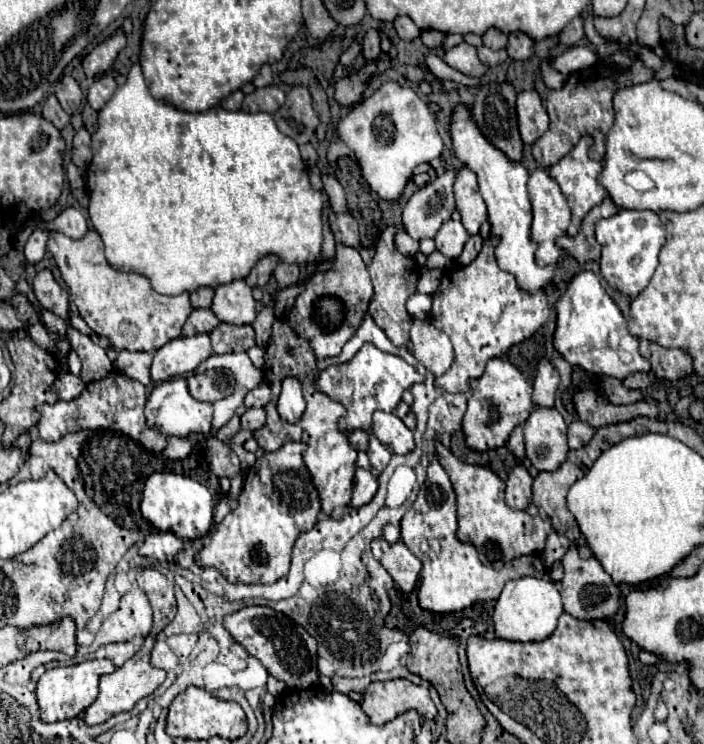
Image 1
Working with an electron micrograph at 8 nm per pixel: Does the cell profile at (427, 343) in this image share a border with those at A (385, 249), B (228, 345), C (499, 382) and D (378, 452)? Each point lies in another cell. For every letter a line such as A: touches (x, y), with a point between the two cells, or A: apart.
A: touches (409, 331)
B: apart
C: apart
D: apart

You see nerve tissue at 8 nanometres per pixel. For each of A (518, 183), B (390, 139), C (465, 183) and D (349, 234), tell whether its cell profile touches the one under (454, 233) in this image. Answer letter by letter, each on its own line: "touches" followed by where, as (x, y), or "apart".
A: apart
B: apart
C: touches (464, 228)
D: apart

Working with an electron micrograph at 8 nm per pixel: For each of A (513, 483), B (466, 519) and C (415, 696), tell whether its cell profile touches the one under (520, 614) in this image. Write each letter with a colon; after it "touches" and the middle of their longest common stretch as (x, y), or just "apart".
A: apart
B: apart
C: apart

